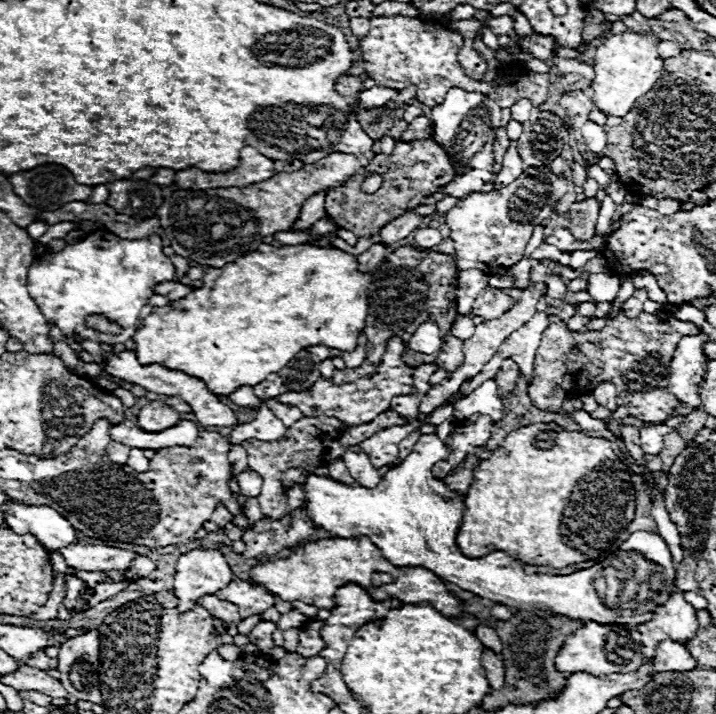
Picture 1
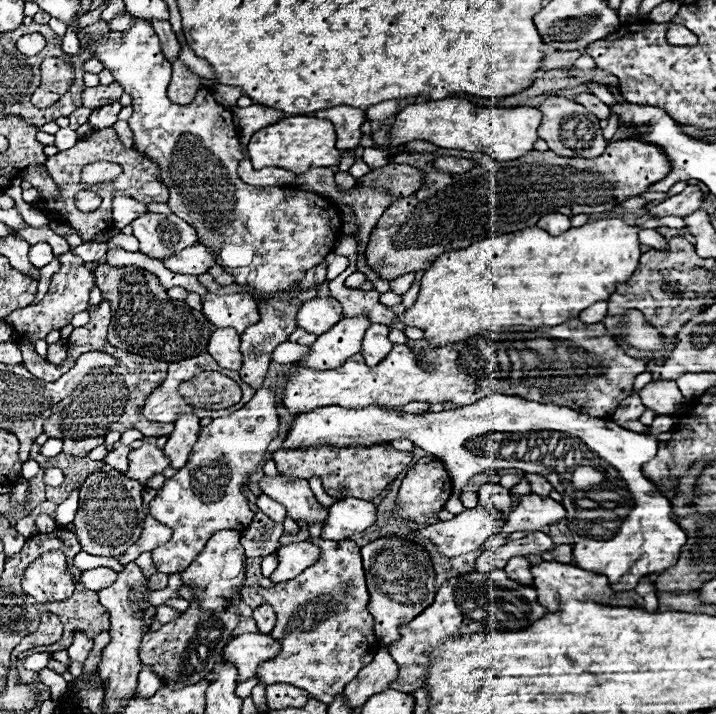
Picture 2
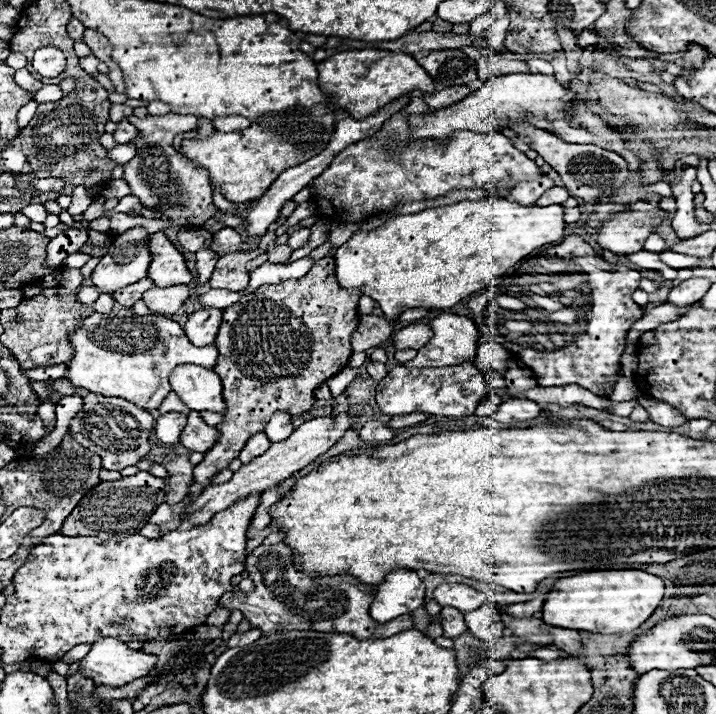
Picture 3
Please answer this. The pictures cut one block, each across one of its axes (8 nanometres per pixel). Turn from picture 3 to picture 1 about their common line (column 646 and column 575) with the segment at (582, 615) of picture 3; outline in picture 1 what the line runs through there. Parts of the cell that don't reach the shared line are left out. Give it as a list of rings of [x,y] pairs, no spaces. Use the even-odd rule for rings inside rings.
[[[422,434],[420,440],[414,444],[414,450],[408,454],[408,458],[402,464],[390,468],[374,490],[368,490],[364,486],[348,486],[348,484],[342,484],[328,476],[316,476],[312,472],[300,470],[300,468],[288,468],[282,474],[282,486],[286,492],[294,484],[304,486],[304,506],[308,510],[308,518],[318,528],[324,528],[330,534],[340,536],[340,538],[368,536],[374,542],[374,546],[382,550],[386,560],[394,566],[422,566],[428,570],[432,566],[432,572],[436,576],[440,576],[442,580],[454,582],[462,590],[474,592],[482,598],[488,598],[492,602],[506,604],[506,606],[512,606],[518,610],[552,610],[552,612],[560,612],[568,618],[582,620],[582,622],[594,620],[598,624],[632,624],[632,626],[636,626],[636,624],[644,624],[646,620],[650,620],[654,608],[664,604],[668,600],[668,596],[672,594],[676,568],[674,568],[674,560],[668,550],[668,544],[664,542],[664,538],[660,534],[652,534],[652,532],[644,532],[644,530],[630,534],[630,538],[626,542],[622,542],[622,546],[618,548],[618,552],[612,558],[606,558],[604,562],[600,562],[592,568],[578,570],[568,576],[524,574],[522,562],[510,558],[506,552],[492,552],[482,558],[464,556],[460,552],[460,548],[456,546],[456,534],[458,534],[458,526],[460,526],[460,520],[464,514],[464,496],[450,492],[442,484],[442,480],[432,476],[432,466],[440,460],[446,460],[448,452],[450,450],[444,446],[444,442],[436,434]]]

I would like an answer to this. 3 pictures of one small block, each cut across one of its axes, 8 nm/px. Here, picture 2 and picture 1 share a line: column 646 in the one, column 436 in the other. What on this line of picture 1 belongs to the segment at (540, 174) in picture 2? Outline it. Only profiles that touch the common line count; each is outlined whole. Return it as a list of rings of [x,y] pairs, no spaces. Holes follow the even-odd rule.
[[[430,138],[422,140],[412,140],[412,142],[402,142],[398,140],[394,144],[392,154],[376,154],[374,160],[356,172],[344,188],[330,188],[326,192],[326,216],[344,230],[354,232],[358,238],[360,236],[376,236],[380,234],[380,228],[388,224],[390,220],[402,216],[408,210],[414,210],[426,196],[438,192],[440,186],[446,186],[454,178],[454,168],[442,150],[442,146]],[[380,172],[384,176],[382,190],[376,194],[362,194],[360,184],[366,178],[366,174]]]

